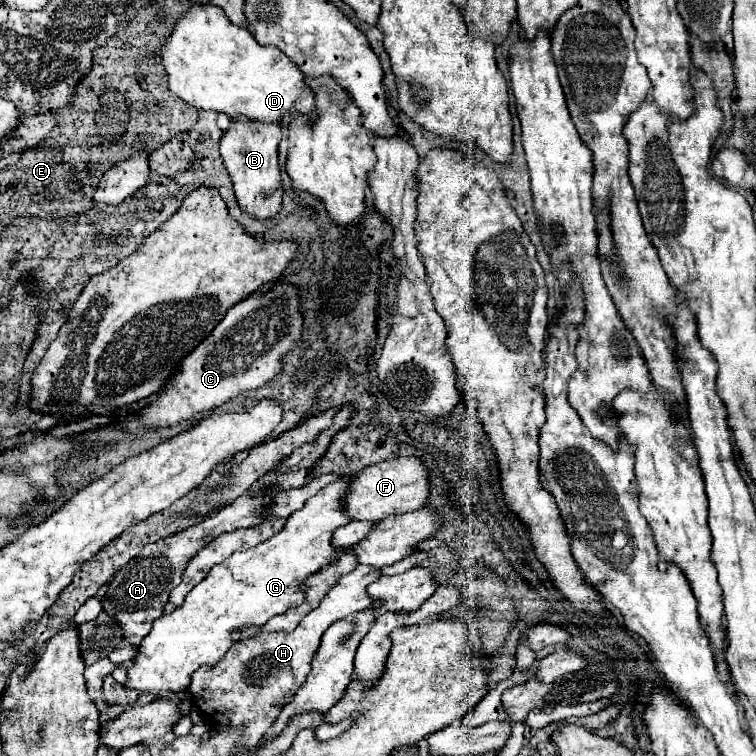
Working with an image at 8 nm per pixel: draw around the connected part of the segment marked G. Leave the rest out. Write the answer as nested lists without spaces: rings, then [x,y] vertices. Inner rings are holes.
[[[337,480],[333,484],[327,484],[321,492],[317,492],[313,498],[305,502],[305,506],[291,516],[283,530],[269,540],[261,542],[259,546],[243,552],[235,552],[227,562],[217,564],[211,568],[207,578],[199,582],[183,600],[181,606],[177,606],[171,614],[163,614],[161,618],[155,620],[153,630],[149,636],[141,640],[137,646],[137,656],[135,656],[135,666],[127,670],[127,690],[137,690],[139,696],[149,696],[149,698],[165,698],[165,694],[179,694],[185,692],[191,684],[191,674],[199,670],[201,666],[213,668],[223,654],[235,644],[231,640],[231,632],[239,628],[239,624],[265,624],[269,618],[287,612],[289,608],[297,608],[303,604],[303,580],[319,568],[331,564],[335,560],[335,548],[331,546],[331,536],[339,526],[345,526],[347,514],[343,512],[343,492],[347,492],[347,480]]]

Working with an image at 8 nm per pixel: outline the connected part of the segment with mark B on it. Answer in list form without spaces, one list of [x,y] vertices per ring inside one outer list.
[[[231,120],[229,132],[221,138],[221,160],[231,176],[237,204],[243,212],[257,220],[271,220],[281,210],[281,172],[277,164],[277,146],[283,128],[279,124],[259,124],[249,120]]]

